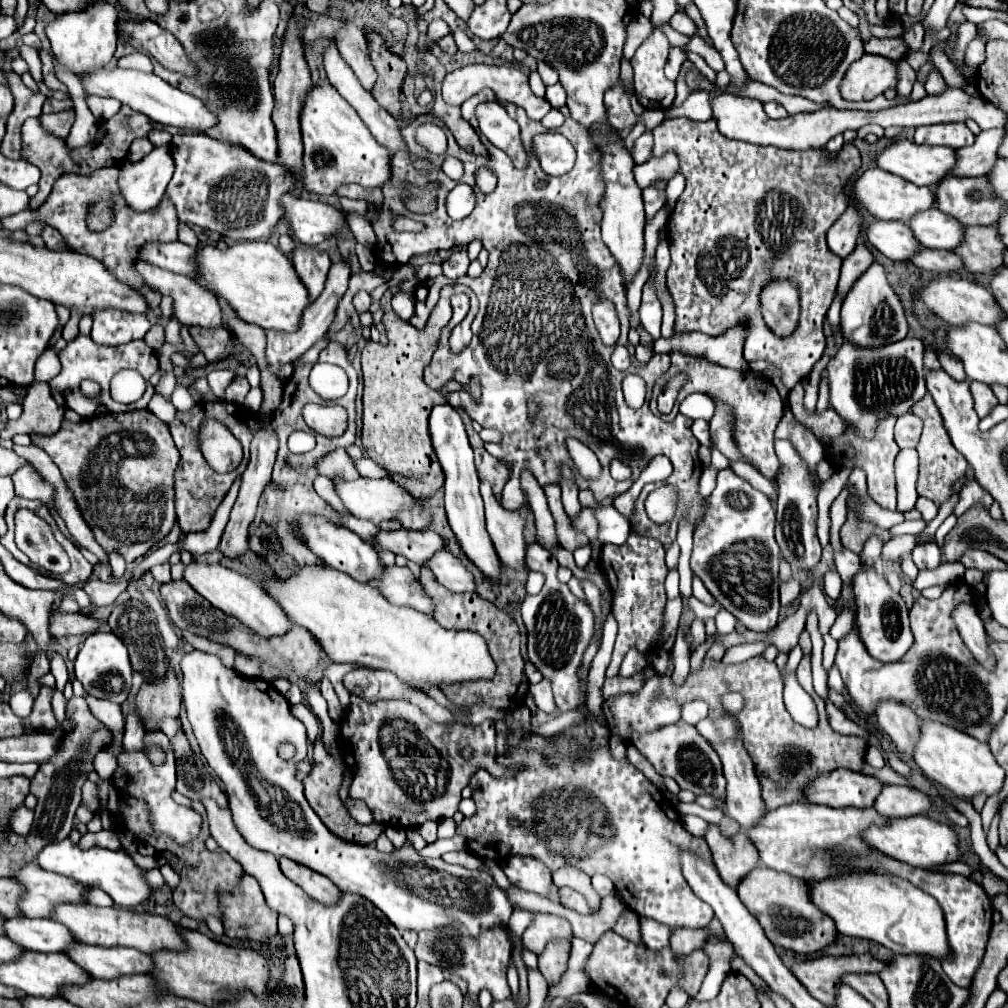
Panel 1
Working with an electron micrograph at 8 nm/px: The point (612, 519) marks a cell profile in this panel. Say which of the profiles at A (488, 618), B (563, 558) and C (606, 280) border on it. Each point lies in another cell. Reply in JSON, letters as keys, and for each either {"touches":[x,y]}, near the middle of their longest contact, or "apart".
{"A":"apart","B":"apart","C":{"touches":[593,494]}}

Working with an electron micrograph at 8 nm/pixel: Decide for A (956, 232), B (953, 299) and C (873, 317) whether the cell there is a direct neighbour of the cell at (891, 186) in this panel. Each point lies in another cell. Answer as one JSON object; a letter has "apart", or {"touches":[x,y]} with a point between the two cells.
{"A":{"touches":[920,211]},"B":"apart","C":"apart"}

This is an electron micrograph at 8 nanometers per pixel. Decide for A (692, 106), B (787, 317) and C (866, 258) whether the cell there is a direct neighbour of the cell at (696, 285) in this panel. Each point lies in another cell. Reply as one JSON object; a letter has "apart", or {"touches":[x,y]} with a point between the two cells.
{"A":{"touches":[688,119]},"B":{"touches":[799,300]},"C":{"touches":[839,275]}}

